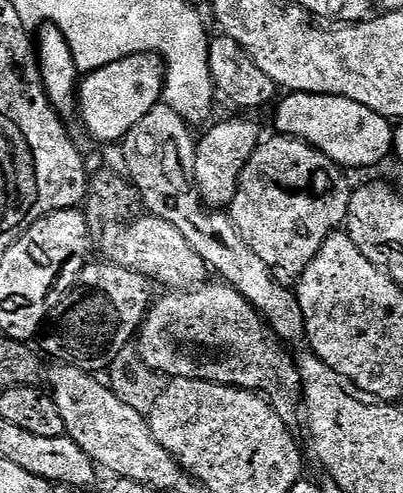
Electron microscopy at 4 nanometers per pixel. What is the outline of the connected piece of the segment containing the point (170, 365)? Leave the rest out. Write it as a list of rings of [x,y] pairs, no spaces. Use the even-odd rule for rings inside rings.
[[[208,283],[190,291],[171,291],[154,302],[143,318],[137,334],[139,353],[153,372],[167,378],[212,381],[218,385],[232,385],[238,389],[250,389],[270,400],[271,406],[281,415],[289,427],[301,421],[303,384],[294,356],[290,357],[288,346],[271,330],[266,319],[248,301],[226,283]]]

